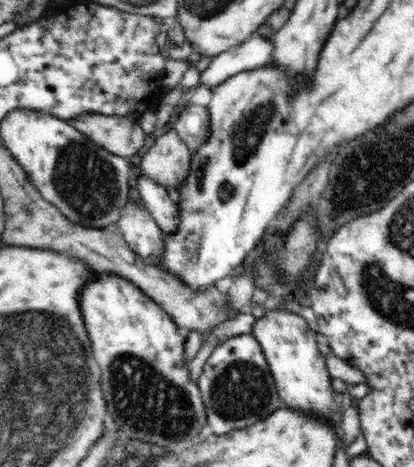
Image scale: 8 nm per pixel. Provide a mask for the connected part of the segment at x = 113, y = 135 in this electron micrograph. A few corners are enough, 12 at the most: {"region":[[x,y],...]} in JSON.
{"region":[[82,113],[72,125],[124,159],[146,137],[133,117]]}

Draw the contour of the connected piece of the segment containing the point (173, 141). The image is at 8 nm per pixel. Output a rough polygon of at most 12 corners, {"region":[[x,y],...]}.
{"region":[[172,128],[142,156],[143,171],[177,194],[192,163]]}

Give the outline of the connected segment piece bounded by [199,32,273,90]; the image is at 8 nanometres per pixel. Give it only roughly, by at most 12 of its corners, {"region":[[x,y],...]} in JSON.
{"region":[[256,32],[212,57],[200,74],[211,90],[230,75],[270,64],[272,39]]}

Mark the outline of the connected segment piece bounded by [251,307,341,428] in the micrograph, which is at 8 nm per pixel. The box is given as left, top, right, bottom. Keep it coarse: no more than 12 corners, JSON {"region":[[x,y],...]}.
{"region":[[268,309],[251,334],[284,405],[336,428],[315,333],[298,313]]}

